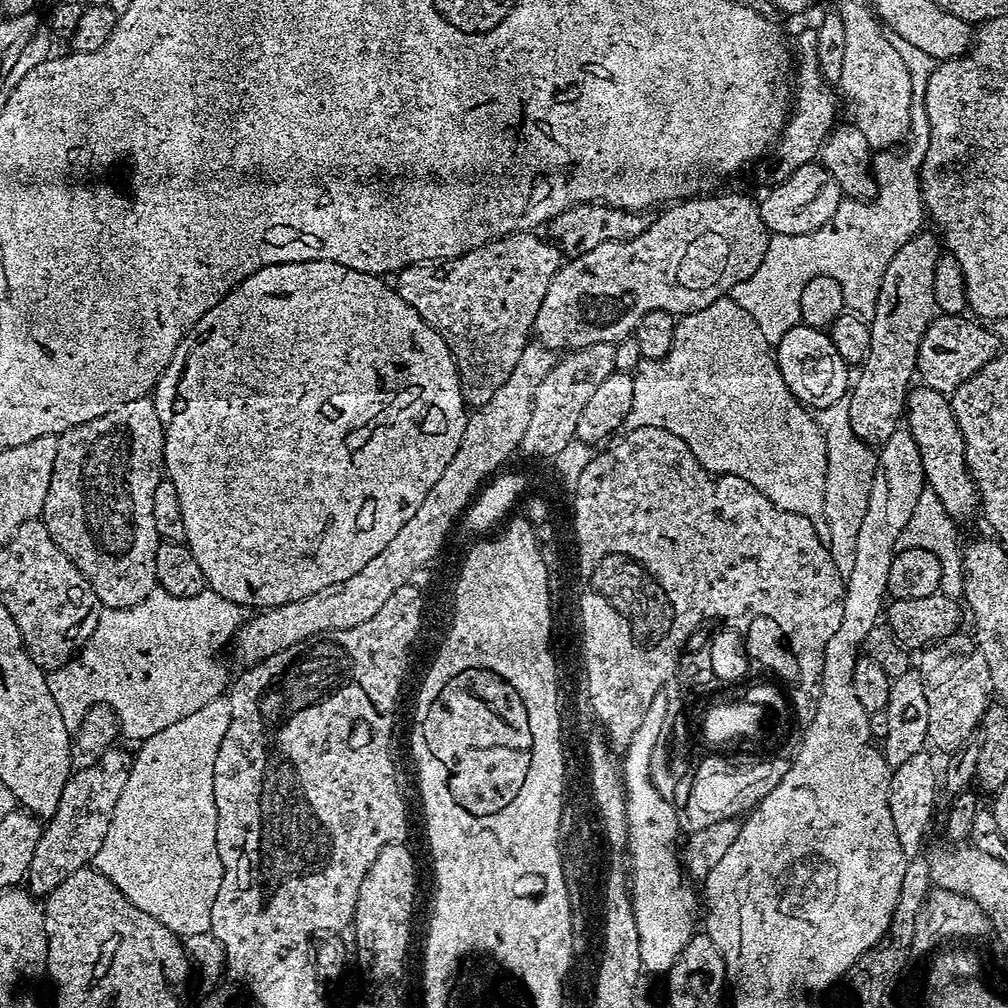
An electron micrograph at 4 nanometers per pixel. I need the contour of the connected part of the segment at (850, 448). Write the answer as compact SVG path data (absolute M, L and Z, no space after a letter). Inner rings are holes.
M845 398L815 413L816 424L826 442L826 494L824 513L830 526L827 540L828 552L834 558L834 566L845 578L854 570L854 546L862 518L866 518L866 506L870 498L870 486L876 469L876 452L873 445L862 442L854 430L850 430L850 402Z

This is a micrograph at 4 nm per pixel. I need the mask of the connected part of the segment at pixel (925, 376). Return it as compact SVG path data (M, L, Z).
M939 313L928 324L919 342L916 359L916 374L925 387L949 395L1000 351L1002 344L991 329L975 319L969 321L966 317L967 315L964 314Z

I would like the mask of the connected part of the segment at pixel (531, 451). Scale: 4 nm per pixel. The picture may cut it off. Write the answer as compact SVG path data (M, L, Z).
M592 343L563 355L535 390L534 410L523 434L519 453L532 458L554 458L567 442L575 439L579 415L598 385L615 371L615 345Z

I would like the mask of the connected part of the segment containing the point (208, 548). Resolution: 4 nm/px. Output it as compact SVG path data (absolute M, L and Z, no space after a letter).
M307 260L306 262L266 266L254 274L250 274L250 278L246 278L234 290L230 290L230 294L226 294L226 298L222 298L222 302L218 302L218 306L206 310L206 314L202 314L202 318L198 318L196 325L182 338L178 350L174 350L174 358L170 358L170 366L166 366L166 370L160 376L160 381L156 384L154 399L158 418L164 427L164 471L167 479L174 482L174 490L178 490L178 502L182 502L182 522L186 522L188 549L194 554L198 566L202 566L205 585L222 598L239 604L245 609L277 608L283 604L301 600L304 596L314 594L326 586L337 584L358 574L358 570L362 570L362 566L366 566L366 562L370 562L370 558L375 558L385 546L390 546L390 542L398 535L398 530L402 530L402 526L406 526L406 522L410 522L410 518L414 518L418 506L422 506L422 502L426 502L426 494L430 494L430 486L434 486L434 482L438 482L438 478L442 478L442 470L446 470L446 466L450 466L450 458L454 458L454 454L462 442L469 413L466 411L464 395L460 389L460 372L456 369L456 360L452 357L452 351L448 349L444 339L418 314L418 310L414 310L414 306L405 302L396 293L395 287L391 283L383 284L384 282L381 277L371 276L368 272L350 270L350 266L342 266L338 262L329 260Z

